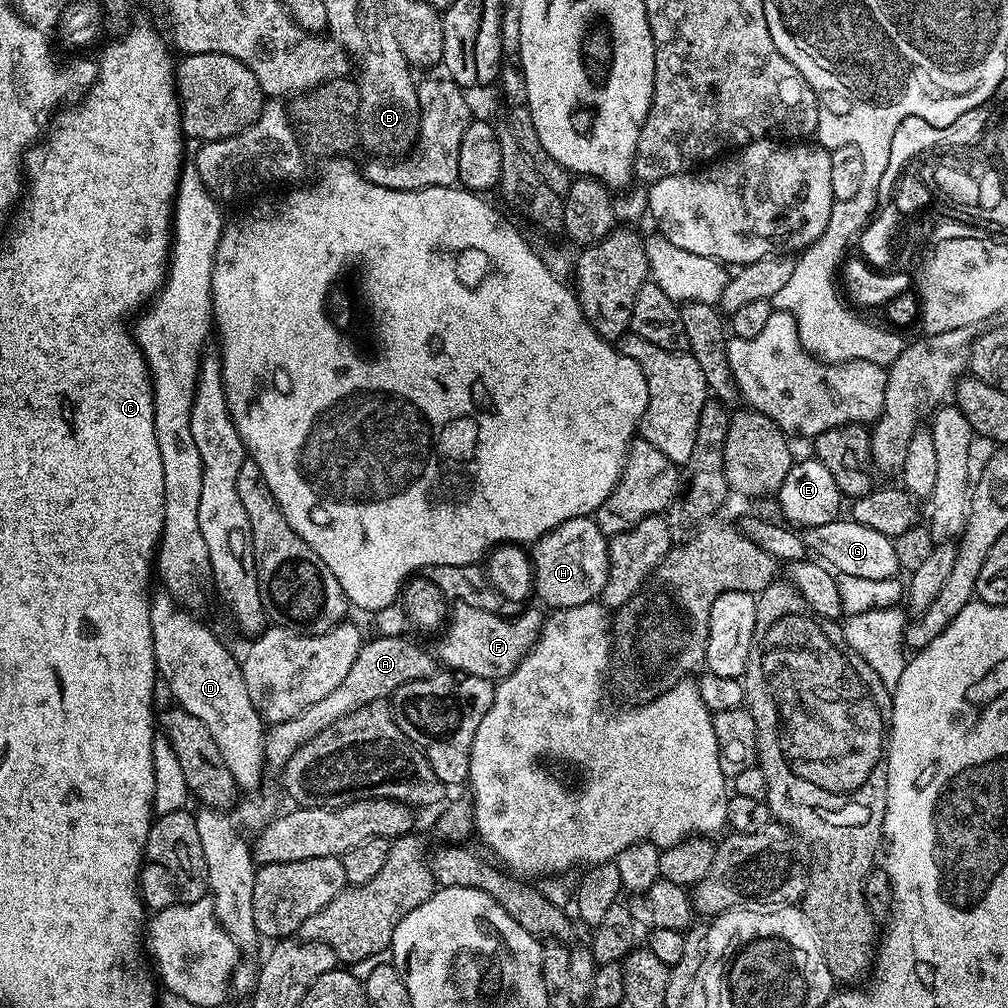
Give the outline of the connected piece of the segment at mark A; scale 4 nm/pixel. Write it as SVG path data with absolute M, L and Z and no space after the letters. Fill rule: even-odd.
M377 635L376 640L361 643L358 658L354 658L354 666L350 666L350 674L322 698L322 702L314 702L302 714L298 714L292 720L287 720L281 724L271 725L267 729L264 737L264 759L269 769L283 769L286 762L310 738L322 734L322 730L331 728L334 722L338 722L351 712L364 708L372 704L375 700L384 700L391 697L393 692L398 690L398 686L406 686L406 682L415 680L425 680L437 675L438 660L424 648L419 648L416 644L404 640L403 635L382 636Z

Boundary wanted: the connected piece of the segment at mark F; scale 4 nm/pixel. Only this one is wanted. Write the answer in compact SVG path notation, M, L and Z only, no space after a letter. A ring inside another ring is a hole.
M455 605L447 625L448 633L440 644L438 660L441 665L449 664L449 669L465 676L481 676L484 680L499 682L515 670L522 658L535 644L546 619L539 607L507 620L504 614L474 610L474 606Z

